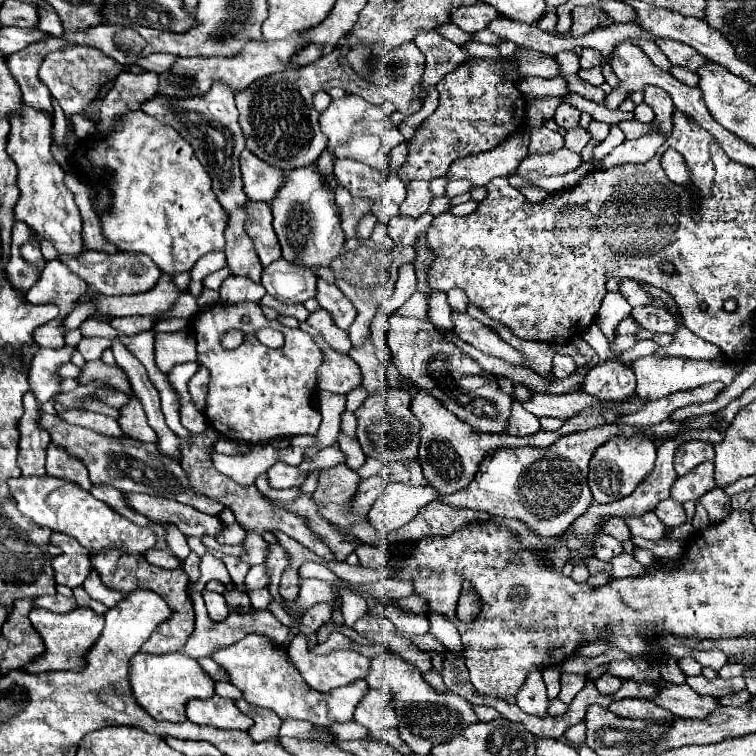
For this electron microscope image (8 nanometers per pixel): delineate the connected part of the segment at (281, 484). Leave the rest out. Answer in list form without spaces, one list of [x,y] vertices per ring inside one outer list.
[[[277,461],[277,465],[267,469],[269,475],[269,485],[273,489],[289,489],[289,487],[301,487],[307,479],[305,471],[299,471],[299,467],[291,467],[285,465],[281,461]]]

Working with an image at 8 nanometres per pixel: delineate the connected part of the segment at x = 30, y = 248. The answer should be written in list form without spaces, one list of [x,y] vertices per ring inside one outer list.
[[[29,239],[27,243],[23,243],[21,247],[21,257],[27,261],[27,263],[31,263],[31,265],[35,265],[39,271],[43,271],[43,267],[45,267],[45,257],[41,255],[41,245],[39,245],[39,241],[37,239]]]

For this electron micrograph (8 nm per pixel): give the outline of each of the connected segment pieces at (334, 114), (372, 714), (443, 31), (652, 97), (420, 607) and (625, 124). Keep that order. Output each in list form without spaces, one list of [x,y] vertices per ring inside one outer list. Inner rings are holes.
[[[347,93],[343,99],[331,101],[331,105],[321,113],[319,125],[321,125],[321,131],[327,135],[327,139],[329,139],[327,147],[333,151],[335,157],[349,157],[349,159],[367,163],[367,165],[379,169],[381,173],[389,173],[389,167],[391,167],[389,153],[393,147],[397,147],[405,141],[401,131],[391,123],[391,119],[389,119],[391,113],[393,111],[389,111],[389,107],[387,107],[387,115],[385,115],[385,107],[373,105],[359,95]]]
[[[369,689],[355,707],[355,721],[369,729],[371,739],[383,739],[389,727],[397,727],[391,693],[385,689]]]
[[[455,23],[441,25],[441,29],[437,29],[437,31],[439,31],[439,35],[441,35],[441,37],[445,37],[445,39],[449,39],[449,41],[457,43],[457,45],[465,45],[465,43],[473,41],[473,37],[471,37],[469,33],[465,33],[465,31],[461,31]]]
[[[647,87],[643,91],[643,95],[645,95],[645,103],[655,111],[655,119],[653,119],[655,127],[659,129],[659,133],[663,137],[669,137],[671,129],[673,129],[673,123],[671,123],[673,101],[671,101],[669,93],[665,93],[659,87]]]
[[[419,595],[401,599],[401,601],[399,601],[399,607],[401,607],[401,609],[407,609],[407,611],[413,611],[413,613],[427,613],[427,611],[429,611],[427,601],[425,601],[423,597],[419,597]]]
[[[621,121],[619,129],[625,133],[625,139],[637,139],[655,131],[653,123],[639,123],[639,121]]]

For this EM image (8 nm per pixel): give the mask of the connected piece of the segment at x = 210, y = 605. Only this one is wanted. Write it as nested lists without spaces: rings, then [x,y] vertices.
[[[205,590],[203,599],[209,613],[209,617],[216,622],[226,619],[228,616],[228,607],[222,594],[213,594],[212,591]]]

